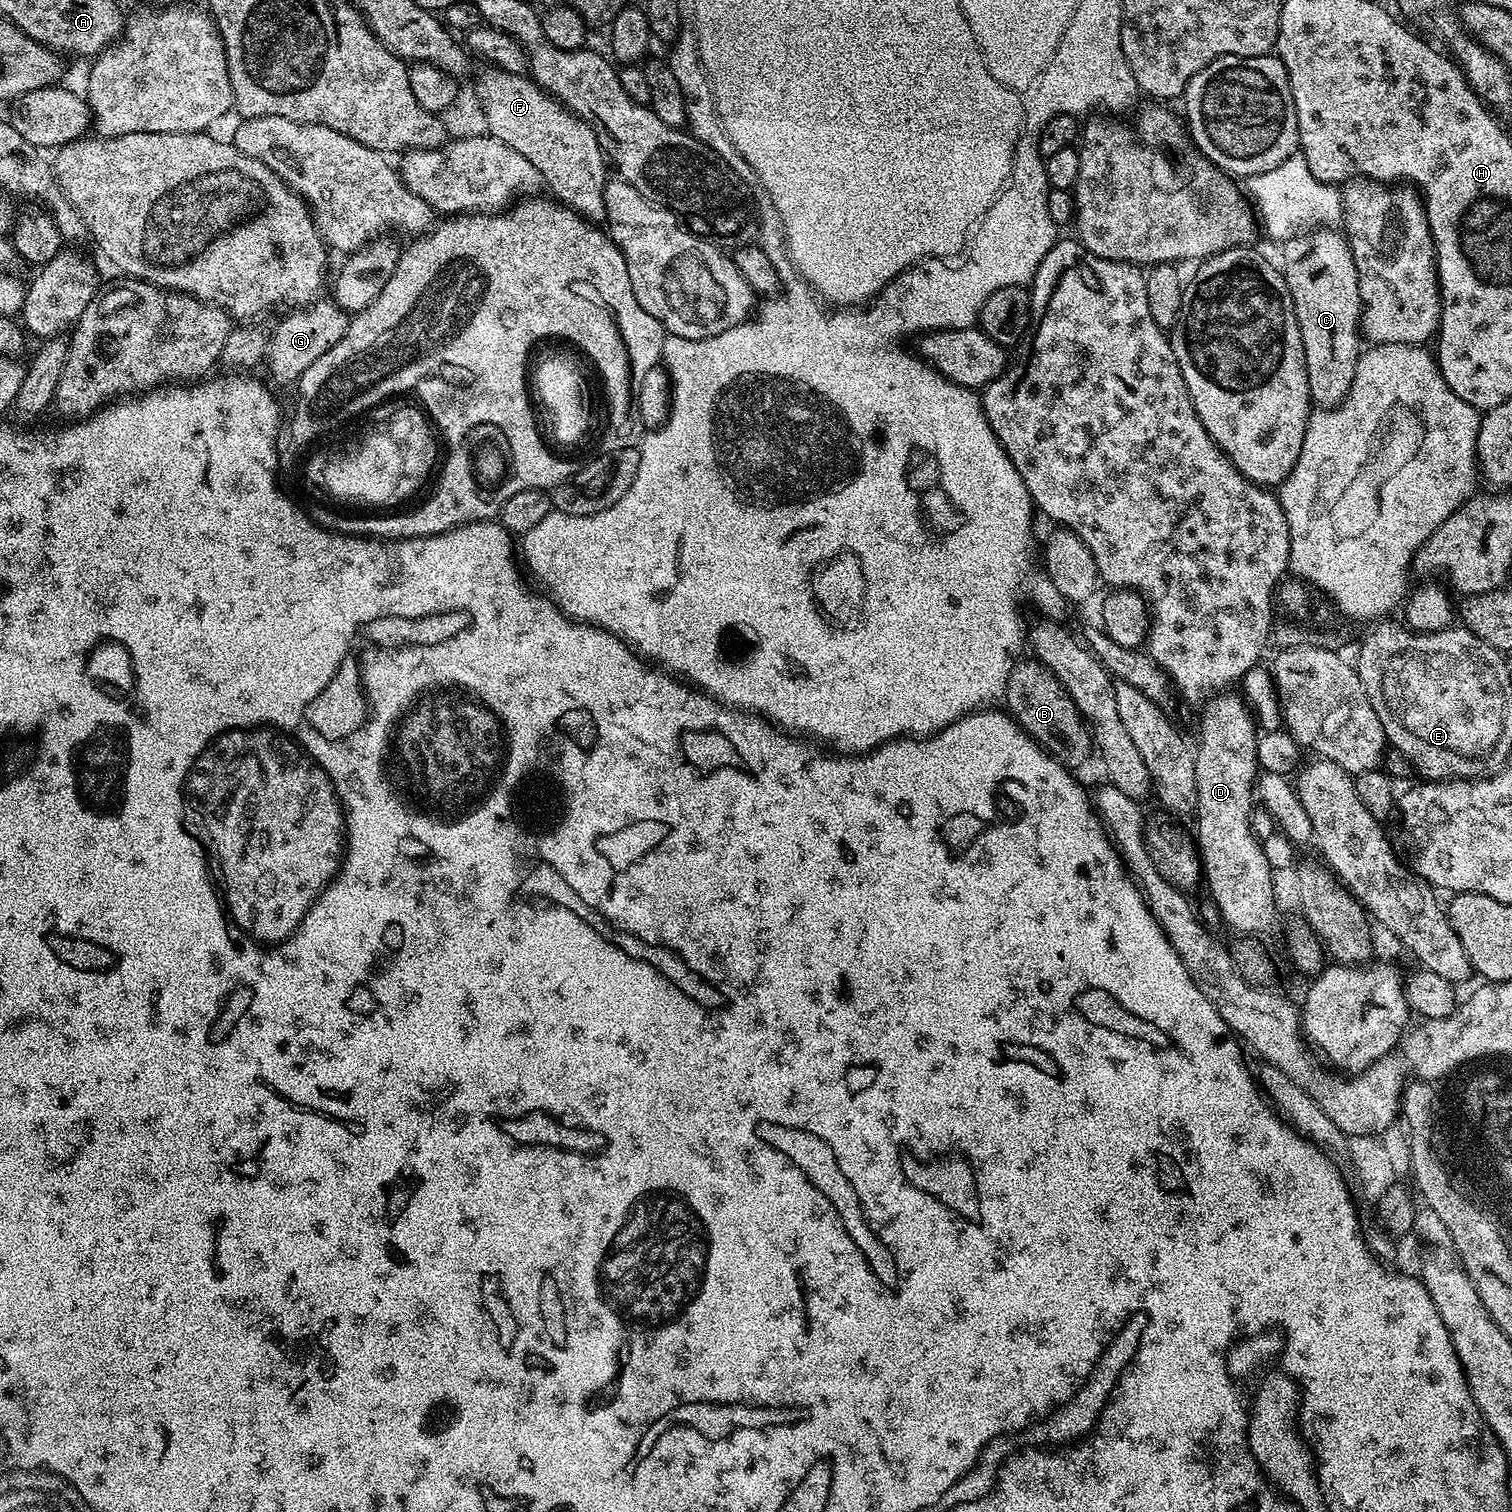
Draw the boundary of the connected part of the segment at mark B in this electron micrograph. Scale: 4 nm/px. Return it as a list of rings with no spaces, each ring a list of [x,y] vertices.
[[[1017,659],[1010,670],[1002,697],[1003,707],[1029,738],[1065,768],[1077,770],[1094,756],[1094,740],[1086,721],[1077,710],[1076,703],[1068,696],[1068,691],[1060,684],[1060,679],[1039,660],[1024,659]]]

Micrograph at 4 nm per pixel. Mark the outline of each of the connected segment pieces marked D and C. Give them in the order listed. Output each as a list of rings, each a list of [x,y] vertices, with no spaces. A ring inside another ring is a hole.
[[[1216,694],[1207,701],[1208,713],[1204,716],[1204,729],[1200,732],[1200,745],[1195,745],[1196,761],[1194,762],[1194,782],[1196,783],[1196,810],[1194,813],[1194,821],[1196,820],[1196,830],[1194,829],[1194,839],[1196,847],[1199,849],[1200,861],[1203,864],[1203,879],[1208,884],[1208,890],[1212,894],[1210,896],[1211,903],[1215,904],[1216,911],[1221,921],[1225,920],[1230,927],[1237,933],[1240,938],[1251,938],[1254,941],[1269,942],[1280,932],[1280,914],[1278,909],[1275,892],[1272,889],[1272,874],[1274,869],[1270,866],[1270,862],[1266,862],[1266,854],[1264,853],[1264,845],[1254,834],[1254,830],[1250,826],[1250,814],[1254,807],[1254,789],[1258,779],[1258,769],[1260,763],[1256,755],[1258,754],[1258,721],[1251,708],[1248,707],[1243,695],[1228,696],[1232,694]]]
[[[1332,226],[1297,234],[1283,241],[1282,248],[1282,271],[1302,330],[1302,350],[1313,405],[1337,408],[1352,388],[1362,351],[1362,305],[1354,254],[1348,245],[1347,235]]]

